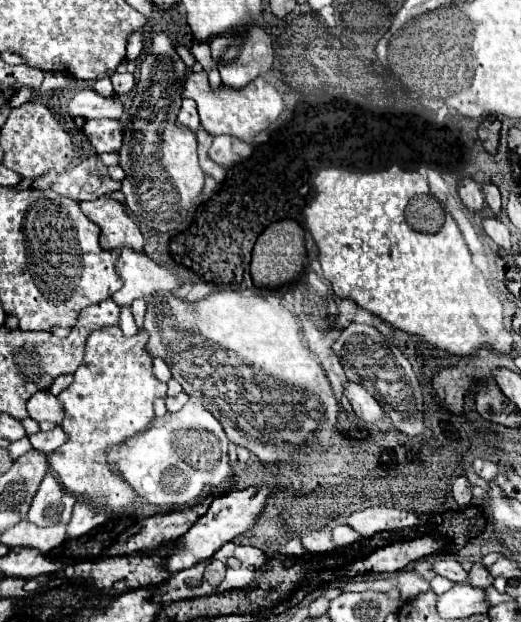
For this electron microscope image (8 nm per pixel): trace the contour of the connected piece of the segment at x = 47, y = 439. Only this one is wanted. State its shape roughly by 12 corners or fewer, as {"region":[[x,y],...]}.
{"region":[[61,426],[29,436],[33,448],[51,454],[67,442]]}

